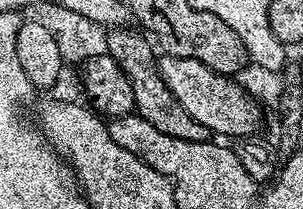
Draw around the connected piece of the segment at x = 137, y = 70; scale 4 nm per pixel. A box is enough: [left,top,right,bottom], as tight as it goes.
[107,27,209,140]

